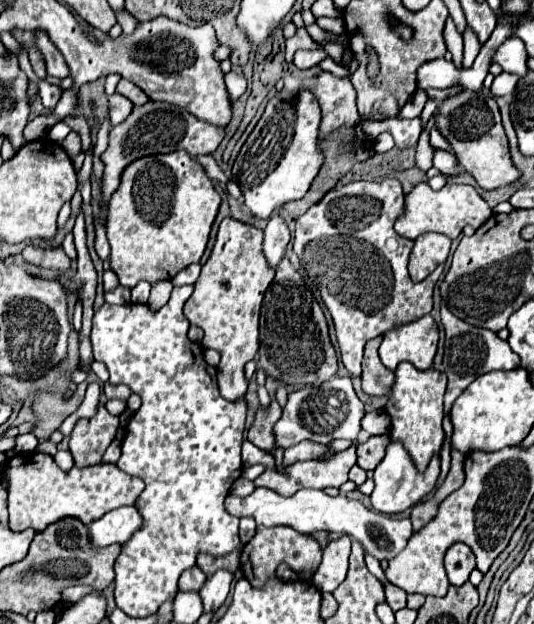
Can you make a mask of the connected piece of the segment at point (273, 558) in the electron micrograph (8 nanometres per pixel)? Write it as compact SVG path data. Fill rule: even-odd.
M257 526L257 534L253 540L249 540L241 552L241 568L247 580L253 586L263 586L269 576L275 574L275 568L287 562L295 572L307 570L307 568L317 568L321 562L321 548L311 536L301 536L299 532L293 532L293 528L265 528Z

